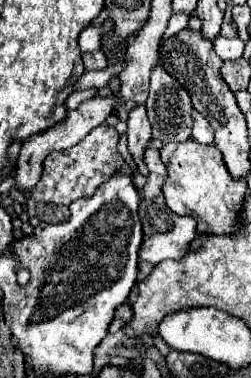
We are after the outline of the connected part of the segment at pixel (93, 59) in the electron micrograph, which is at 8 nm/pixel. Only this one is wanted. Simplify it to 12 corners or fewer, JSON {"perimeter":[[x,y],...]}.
{"perimeter":[[102,50],[84,54],[86,70],[102,70],[108,60]]}

